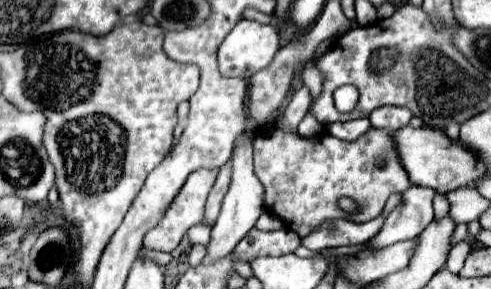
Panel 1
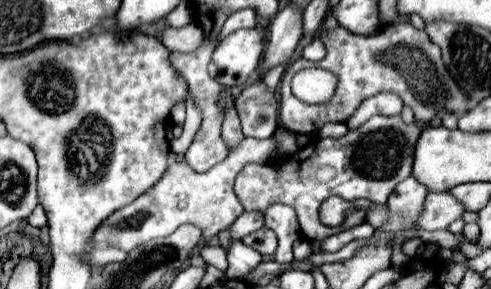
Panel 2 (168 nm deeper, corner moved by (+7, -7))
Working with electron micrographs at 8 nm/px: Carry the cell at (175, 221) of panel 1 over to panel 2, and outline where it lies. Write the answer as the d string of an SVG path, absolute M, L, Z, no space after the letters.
M245 138L237 150L233 150L223 162L219 162L209 172L197 174L193 172L185 162L177 160L171 162L165 176L149 188L145 194L141 194L135 202L127 204L125 208L117 210L115 216L109 216L105 224L97 230L97 236L93 238L95 244L113 244L123 250L133 250L149 240L165 238L175 232L181 224L195 224L202 231L200 245L205 245L221 230L228 228L244 211L244 208L234 192L234 183L241 168L249 162L267 164L275 158L275 140L257 140L257 138Z

